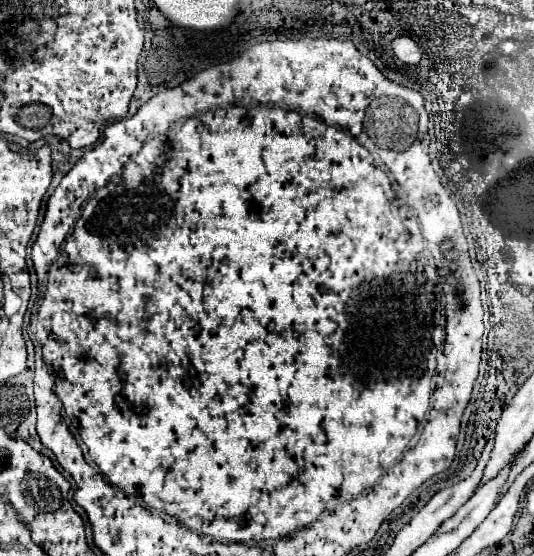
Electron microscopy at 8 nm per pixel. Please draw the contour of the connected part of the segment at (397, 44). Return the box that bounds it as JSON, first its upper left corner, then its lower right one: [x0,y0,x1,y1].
[392,35,422,65]

